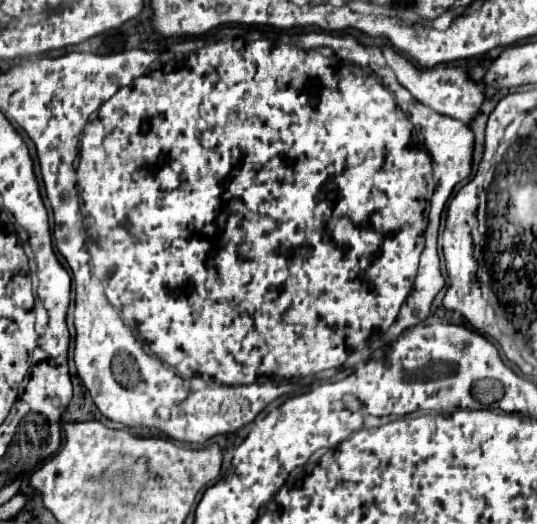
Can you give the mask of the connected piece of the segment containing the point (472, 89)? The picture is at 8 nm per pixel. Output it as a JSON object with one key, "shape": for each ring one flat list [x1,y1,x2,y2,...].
{"shape":[[386,47,384,49,384,57,388,61,388,65,392,67,392,71,396,73,398,81,422,103,426,103,428,107,432,107,434,111,448,115,452,119,458,119,462,123,468,123,480,109,482,99,484,99,484,85,482,83,474,83,468,79,464,69,458,67,432,67,432,69,416,69,408,59,404,59,400,53,396,53,394,49]]}

